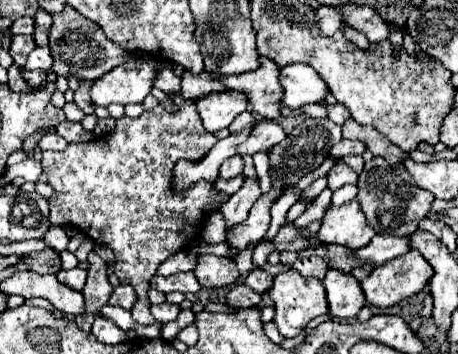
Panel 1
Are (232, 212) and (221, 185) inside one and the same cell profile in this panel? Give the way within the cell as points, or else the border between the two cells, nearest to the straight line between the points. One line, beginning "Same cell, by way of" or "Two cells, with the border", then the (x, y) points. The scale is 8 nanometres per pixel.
Two cells, with the border (230, 196), (237, 193), (237, 191), (239, 191), (239, 189), (243, 187), (246, 178)

